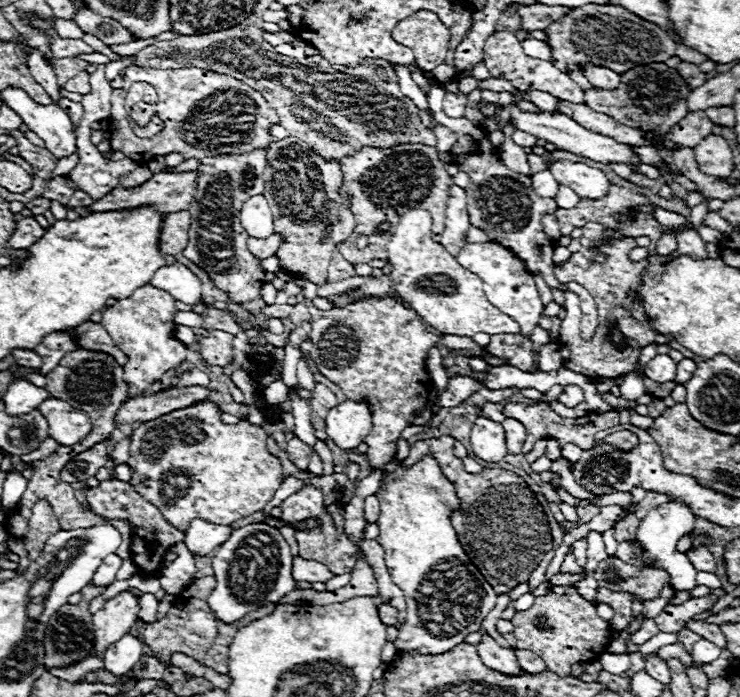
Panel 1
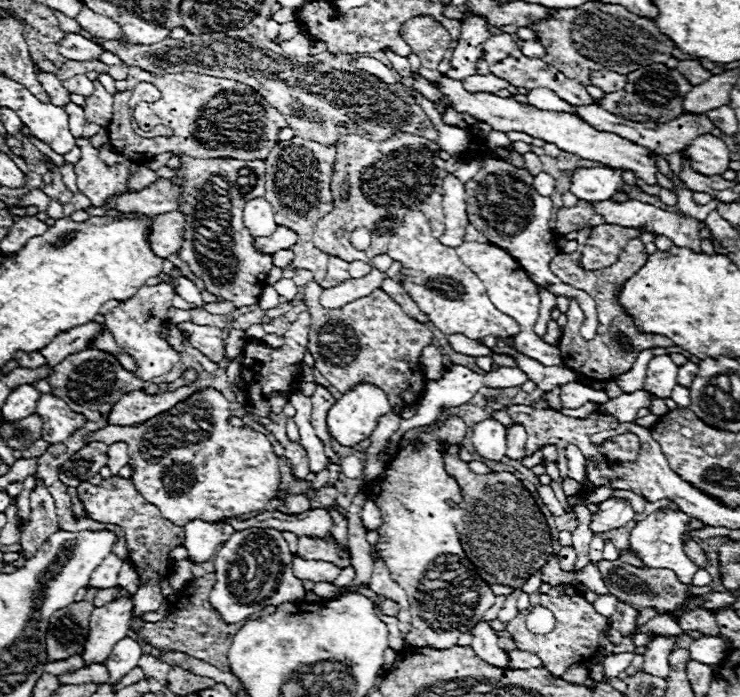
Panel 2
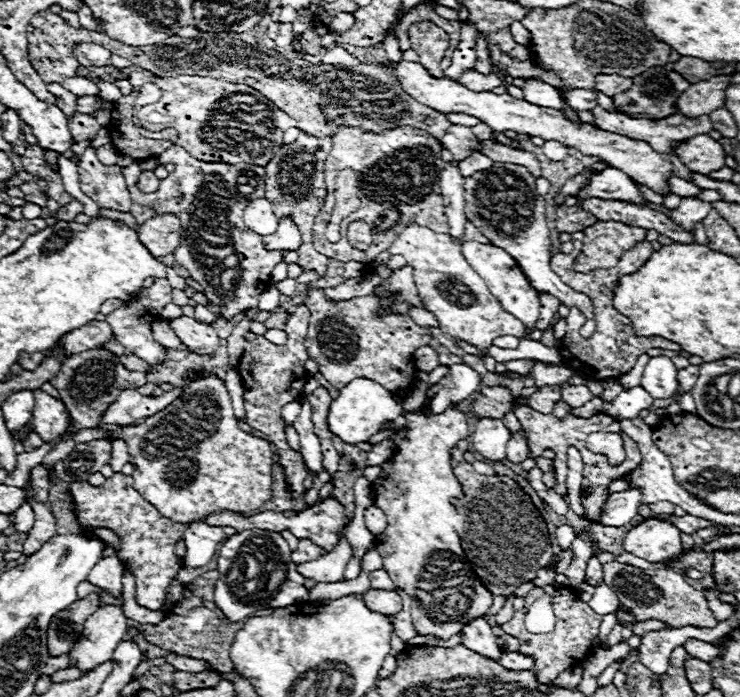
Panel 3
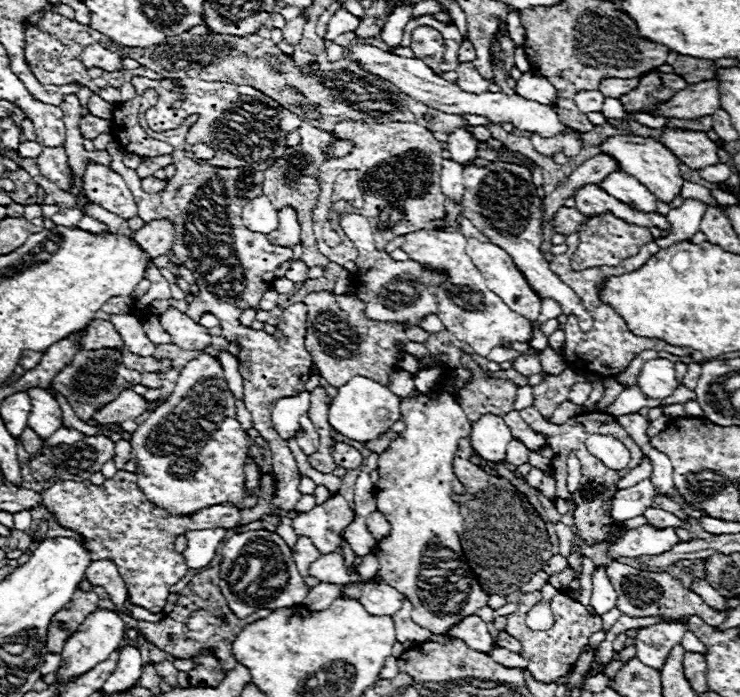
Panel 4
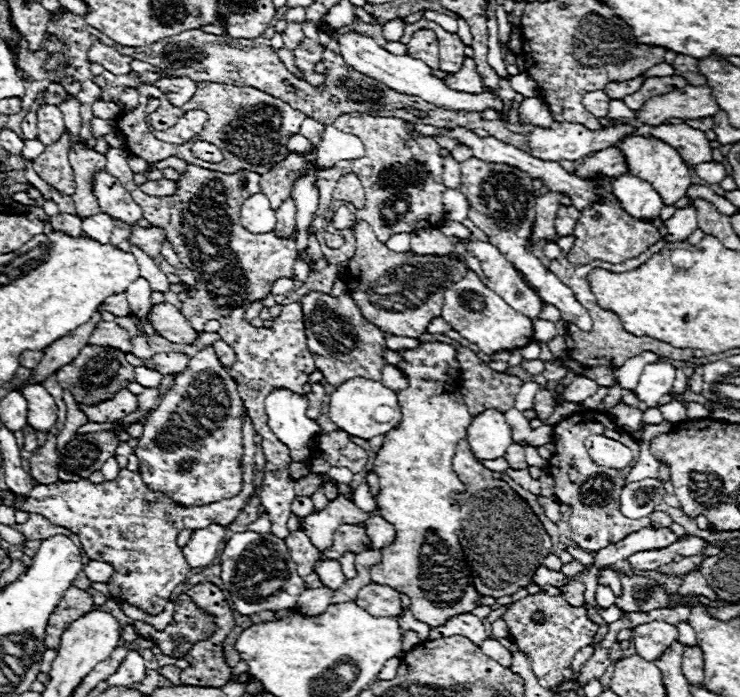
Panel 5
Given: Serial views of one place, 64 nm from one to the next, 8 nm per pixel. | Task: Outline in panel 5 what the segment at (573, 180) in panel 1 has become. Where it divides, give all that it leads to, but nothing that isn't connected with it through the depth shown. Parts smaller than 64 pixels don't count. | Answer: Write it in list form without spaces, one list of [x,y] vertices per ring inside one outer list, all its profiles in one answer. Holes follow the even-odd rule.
[[[622,174],[616,176],[612,182],[614,194],[620,198],[622,208],[638,220],[644,220],[648,216],[660,216],[660,210],[664,206],[660,194],[652,188],[652,184],[632,176]]]

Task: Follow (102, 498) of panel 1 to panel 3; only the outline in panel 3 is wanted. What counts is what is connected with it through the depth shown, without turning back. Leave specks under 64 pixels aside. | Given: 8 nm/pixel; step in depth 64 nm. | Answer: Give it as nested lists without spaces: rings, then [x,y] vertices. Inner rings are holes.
[[[122,472],[106,478],[102,486],[92,486],[90,482],[72,482],[70,494],[76,520],[84,532],[94,532],[88,528],[110,528],[118,534],[120,550],[114,550],[110,544],[106,544],[102,550],[102,558],[120,556],[120,564],[124,564],[124,568],[128,568],[136,580],[136,602],[148,610],[162,610],[170,582],[184,568],[182,558],[174,554],[174,544],[184,536],[190,524],[172,522],[162,516],[134,490],[134,478],[124,476]]]

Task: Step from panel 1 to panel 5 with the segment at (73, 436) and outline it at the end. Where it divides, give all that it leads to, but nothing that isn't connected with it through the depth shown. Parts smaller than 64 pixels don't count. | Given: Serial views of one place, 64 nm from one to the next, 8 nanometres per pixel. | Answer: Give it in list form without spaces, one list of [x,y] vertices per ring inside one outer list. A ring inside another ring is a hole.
[[[26,384],[20,388],[22,396],[28,400],[28,424],[34,430],[48,432],[56,424],[56,404],[54,398],[40,384]]]

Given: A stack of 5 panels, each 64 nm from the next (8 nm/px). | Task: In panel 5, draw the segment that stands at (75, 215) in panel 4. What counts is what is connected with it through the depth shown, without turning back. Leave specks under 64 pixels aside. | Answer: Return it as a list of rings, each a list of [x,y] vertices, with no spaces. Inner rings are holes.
[[[58,214],[52,216],[52,230],[54,232],[68,232],[68,236],[82,236],[82,220],[72,214]]]

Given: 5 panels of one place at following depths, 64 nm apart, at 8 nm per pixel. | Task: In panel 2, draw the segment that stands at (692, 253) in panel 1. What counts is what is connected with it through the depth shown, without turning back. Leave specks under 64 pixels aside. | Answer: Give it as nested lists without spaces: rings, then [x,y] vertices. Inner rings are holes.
[[[602,200],[602,202],[594,202],[596,212],[600,212],[600,216],[608,222],[608,224],[620,224],[620,226],[628,226],[628,228],[642,228],[654,234],[664,234],[668,236],[676,246],[680,248],[690,248],[694,252],[700,252],[700,234],[698,234],[698,222],[692,218],[684,218],[680,214],[672,214],[660,208],[654,208],[650,204],[638,202],[638,200],[628,200],[628,202],[614,202],[614,200]]]

